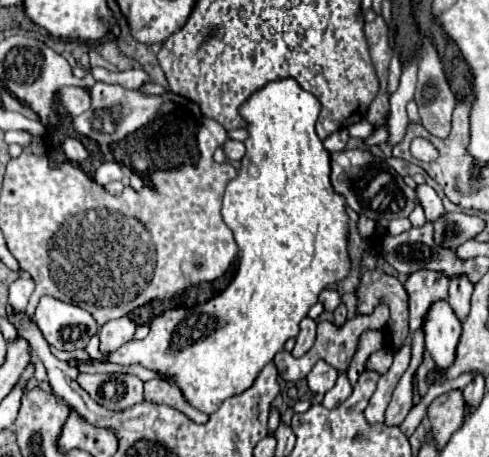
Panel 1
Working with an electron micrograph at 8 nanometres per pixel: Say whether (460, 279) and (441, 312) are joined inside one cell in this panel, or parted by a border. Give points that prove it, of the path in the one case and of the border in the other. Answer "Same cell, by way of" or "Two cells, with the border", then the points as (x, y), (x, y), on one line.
Two cells, with the border (447, 299), (450, 303), (450, 306), (452, 307), (452, 310), (456, 312), (456, 316), (459, 316), (461, 323)

